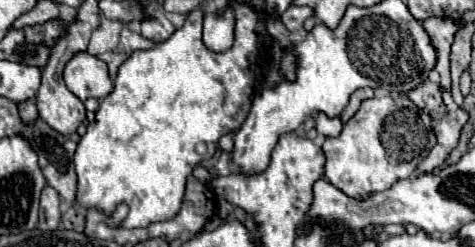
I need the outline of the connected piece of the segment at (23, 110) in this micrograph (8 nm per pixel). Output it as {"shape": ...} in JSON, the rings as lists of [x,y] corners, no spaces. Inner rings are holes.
{"shape":[[[20,102],[18,112],[20,112],[20,120],[24,126],[30,126],[30,122],[34,122],[38,118],[38,110],[32,102]]]}

